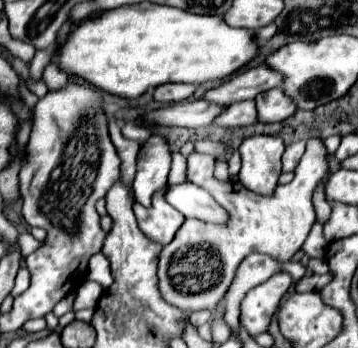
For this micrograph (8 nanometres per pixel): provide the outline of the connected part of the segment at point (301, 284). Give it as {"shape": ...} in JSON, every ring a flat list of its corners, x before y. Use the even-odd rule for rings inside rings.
{"shape":[[331,272,327,274,307,274,301,280,295,282,295,292,313,292,313,290,321,290,323,286,327,286,327,282,331,282]]}

